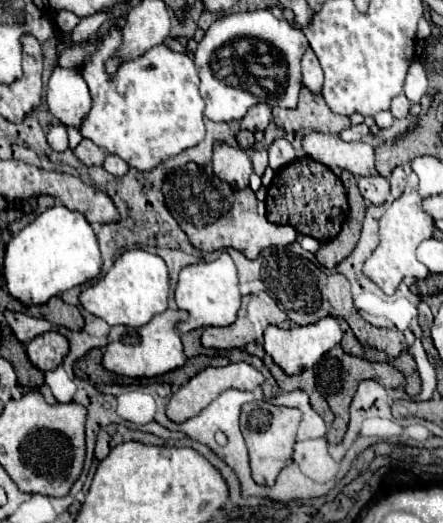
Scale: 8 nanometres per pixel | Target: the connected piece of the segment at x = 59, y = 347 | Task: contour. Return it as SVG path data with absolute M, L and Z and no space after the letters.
M49 331L49 333L43 333L43 335L35 337L33 341L29 341L25 345L25 351L37 369L51 371L65 359L65 355L69 351L69 343L57 331Z

